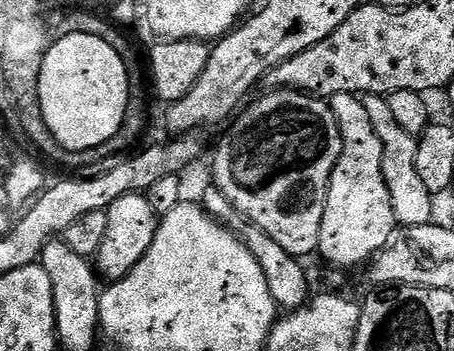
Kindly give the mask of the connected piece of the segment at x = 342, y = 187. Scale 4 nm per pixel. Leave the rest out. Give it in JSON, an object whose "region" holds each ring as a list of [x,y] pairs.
{"region":[[[335,93],[330,104],[342,135],[342,155],[330,175],[318,253],[340,269],[352,269],[372,260],[398,228],[398,222],[382,175],[382,139],[370,123],[363,100],[355,93]]]}

